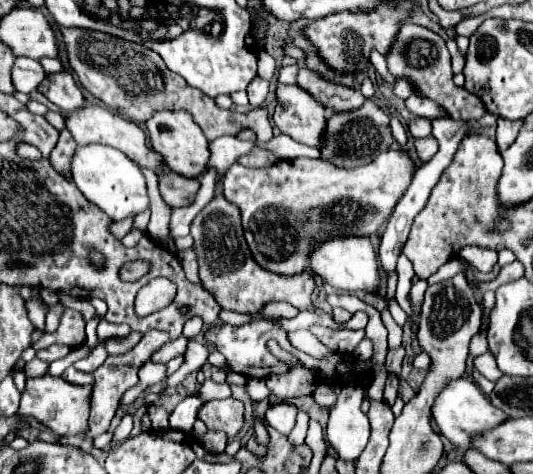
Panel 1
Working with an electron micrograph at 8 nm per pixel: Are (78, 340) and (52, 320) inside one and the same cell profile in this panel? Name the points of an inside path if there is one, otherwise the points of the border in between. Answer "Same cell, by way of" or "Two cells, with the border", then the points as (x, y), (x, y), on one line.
Two cells, with the border (45, 333), (52, 333), (58, 329), (58, 326), (60, 325), (61, 315), (65, 312), (65, 309)

